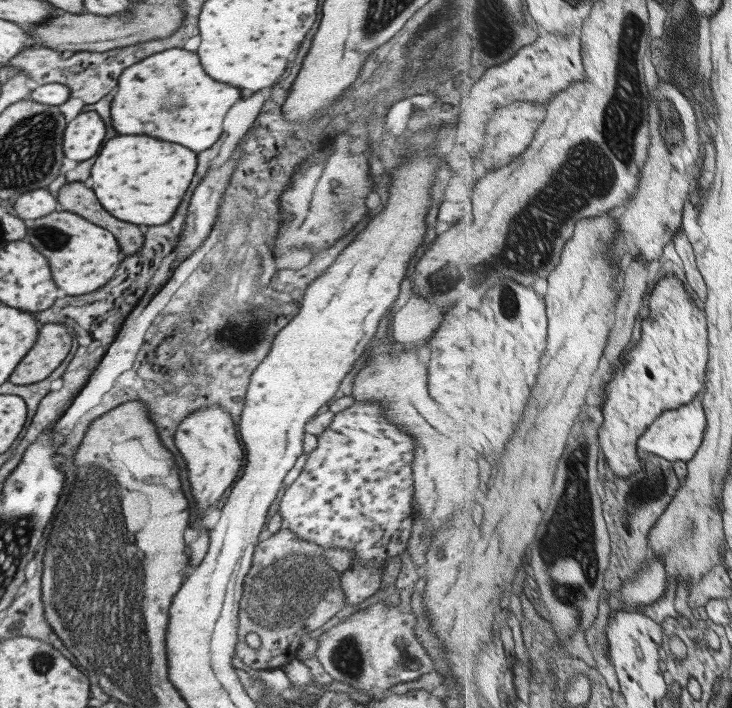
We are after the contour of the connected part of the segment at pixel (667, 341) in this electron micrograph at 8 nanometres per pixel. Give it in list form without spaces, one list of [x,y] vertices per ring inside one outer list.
[[[667,275],[656,285],[650,299],[651,314],[642,323],[641,341],[626,355],[617,367],[614,380],[607,386],[607,400],[604,405],[605,423],[600,430],[603,457],[609,468],[618,477],[630,477],[643,472],[643,458],[640,451],[642,437],[650,427],[666,413],[694,403],[701,398],[700,392],[709,382],[709,363],[711,362],[711,334],[709,316],[702,310],[694,296],[686,290],[684,280],[675,275]]]

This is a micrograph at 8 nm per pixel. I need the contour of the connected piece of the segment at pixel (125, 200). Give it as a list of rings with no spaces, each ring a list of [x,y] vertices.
[[[116,136],[96,156],[90,178],[98,202],[118,220],[144,226],[166,224],[180,206],[196,170],[196,152],[150,136]]]

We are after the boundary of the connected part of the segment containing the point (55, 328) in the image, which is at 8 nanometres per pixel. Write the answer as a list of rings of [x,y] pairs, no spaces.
[[[43,324],[34,346],[15,367],[9,381],[15,385],[29,385],[50,376],[68,356],[73,337],[65,324]]]

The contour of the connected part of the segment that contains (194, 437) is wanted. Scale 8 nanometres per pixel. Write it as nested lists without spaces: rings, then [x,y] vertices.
[[[200,406],[182,420],[175,432],[174,442],[186,461],[191,500],[196,512],[206,512],[218,503],[224,490],[228,490],[245,465],[245,452],[238,437],[237,425],[224,406]]]

